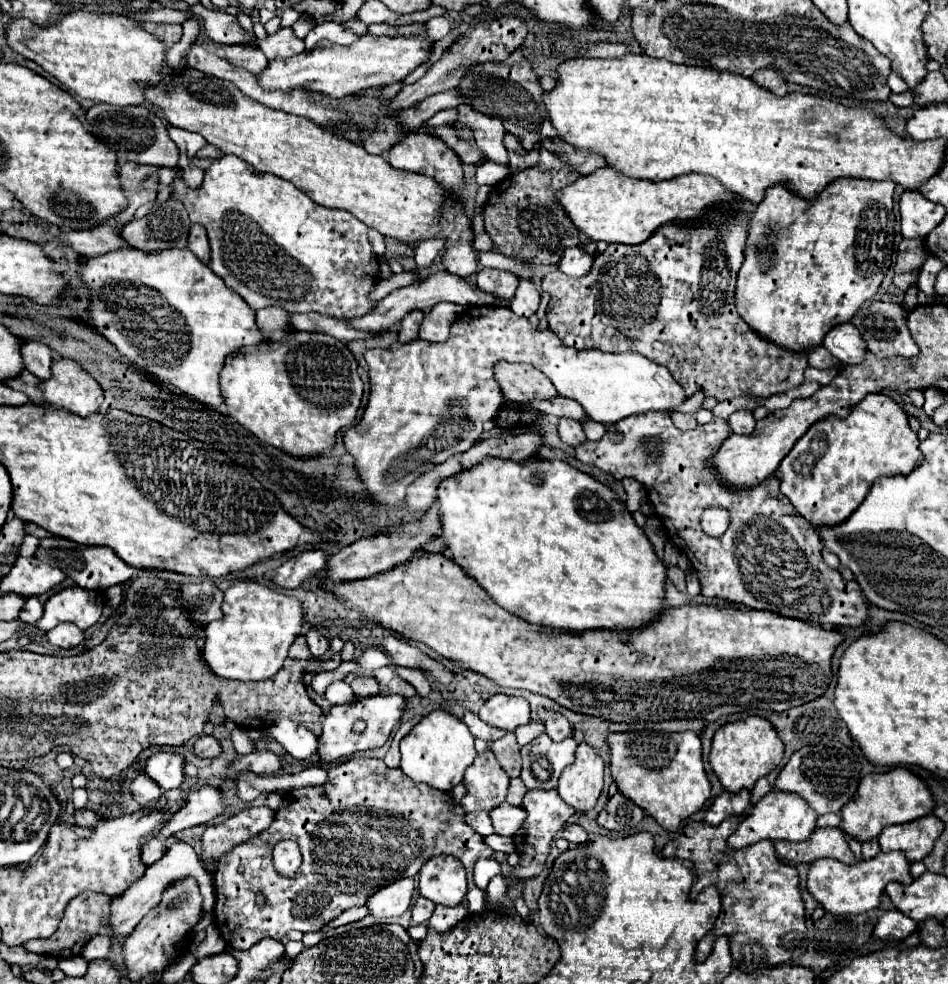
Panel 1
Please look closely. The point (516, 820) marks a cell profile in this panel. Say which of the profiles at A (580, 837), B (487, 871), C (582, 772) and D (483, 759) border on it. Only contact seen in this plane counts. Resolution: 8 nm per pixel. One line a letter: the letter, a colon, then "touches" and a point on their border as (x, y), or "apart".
A: apart
B: apart
C: apart
D: touches (496, 806)

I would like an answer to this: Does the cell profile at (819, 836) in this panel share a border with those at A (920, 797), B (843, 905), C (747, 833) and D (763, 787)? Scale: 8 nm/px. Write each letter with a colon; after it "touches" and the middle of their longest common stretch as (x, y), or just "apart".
A: touches (843, 832)
B: touches (834, 859)
C: touches (795, 841)
D: apart

